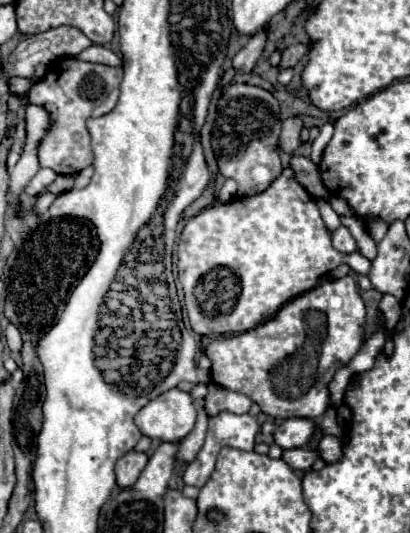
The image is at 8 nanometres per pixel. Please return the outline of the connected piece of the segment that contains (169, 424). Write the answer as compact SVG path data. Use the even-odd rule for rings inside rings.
M172 388L150 400L134 418L140 432L160 442L180 442L196 424L196 406L188 392Z

